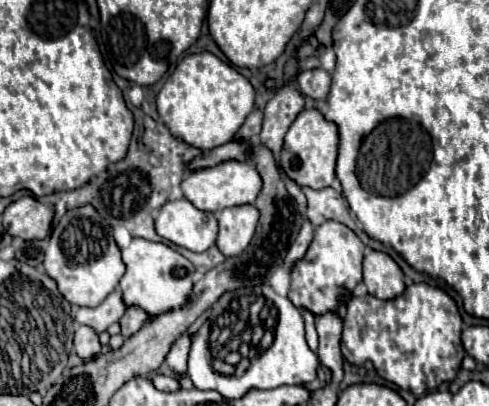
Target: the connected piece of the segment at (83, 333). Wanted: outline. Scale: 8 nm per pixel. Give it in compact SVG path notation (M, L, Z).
M76 324L76 336L74 336L74 348L80 358L94 358L100 352L100 340L98 334L84 324Z

